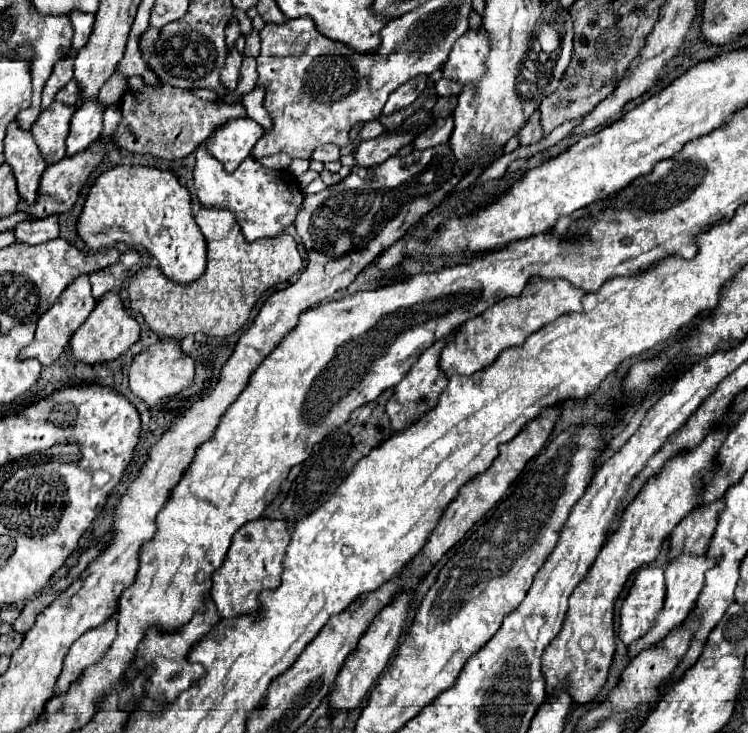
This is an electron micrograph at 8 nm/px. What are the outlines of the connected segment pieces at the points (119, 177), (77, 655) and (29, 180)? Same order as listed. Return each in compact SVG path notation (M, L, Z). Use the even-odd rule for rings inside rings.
M120 165L106 173L102 173L92 185L84 211L78 219L78 237L92 251L102 251L116 243L126 243L130 247L144 247L160 265L160 271L180 285L188 285L198 281L206 271L206 241L200 227L194 221L190 193L186 187L178 183L178 179L170 171L160 171L154 167L142 165Z
M108 619L104 625L90 629L88 633L84 633L80 639L74 641L74 645L70 647L62 673L58 677L58 689L66 691L68 685L72 681L76 681L76 677L92 663L100 661L100 657L104 657L106 649L110 647L110 643L116 637L116 619Z
M16 121L8 125L8 133L4 139L4 157L6 163L12 167L22 201L34 205L38 199L40 179L46 169L46 163L40 157L36 143L32 141L32 133L22 131Z

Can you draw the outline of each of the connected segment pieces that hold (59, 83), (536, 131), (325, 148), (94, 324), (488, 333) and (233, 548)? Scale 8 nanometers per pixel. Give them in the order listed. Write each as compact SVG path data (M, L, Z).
M66 57L54 65L50 81L44 85L44 93L42 93L42 107L44 109L54 101L56 91L60 91L72 77L74 77L72 75L72 57Z
M538 111L520 129L518 137L520 137L520 145L532 145L532 143L538 143L542 139L542 127L540 127L540 113Z
M320 145L312 151L312 159L328 163L328 161L338 161L340 159L340 149L336 145Z
M106 293L90 313L90 317L84 321L84 325L72 335L70 339L70 351L72 355L86 365L114 361L120 355L124 355L136 341L140 339L140 325L136 319L124 309L122 299L118 293Z
M532 277L520 297L500 299L496 305L486 309L482 315L466 321L458 329L454 343L446 345L442 351L442 359L440 359L442 371L448 377L452 377L452 375L472 375L472 373L488 367L504 349L522 345L528 335L532 335L540 327L552 323L560 315L582 311L580 301L584 295L586 295L584 289L578 289L564 279Z
M260 517L260 519L248 521L236 531L222 567L212 575L210 597L216 603L220 617L238 617L238 615L258 613L258 593L280 585L280 575L284 569L282 563L284 563L288 543L290 543L288 523L278 519Z

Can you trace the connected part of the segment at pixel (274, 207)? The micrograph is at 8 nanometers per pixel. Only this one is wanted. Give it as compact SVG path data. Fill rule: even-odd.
M204 145L196 151L196 167L194 167L194 189L204 207L228 209L236 217L246 241L256 241L264 237L278 237L294 223L296 211L304 201L302 191L298 189L298 181L290 171L270 171L260 165L260 161L246 157L242 167L234 173L226 173L220 161L212 159L212 155L204 149Z

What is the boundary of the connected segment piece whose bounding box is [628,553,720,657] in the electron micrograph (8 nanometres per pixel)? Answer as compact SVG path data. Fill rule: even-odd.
M680 553L676 555L670 565L666 567L666 603L664 609L660 611L660 619L656 621L656 625L652 627L652 633L648 633L648 637L644 637L644 641L636 641L636 645L632 645L628 649L628 655L634 657L640 651L648 649L652 643L656 643L656 639L664 639L664 635L670 633L670 629L674 629L676 625L680 625L684 621L684 617L696 607L696 599L704 587L704 573L708 569L712 569L716 563L720 561L720 557L710 557L710 555L692 555L692 553Z

